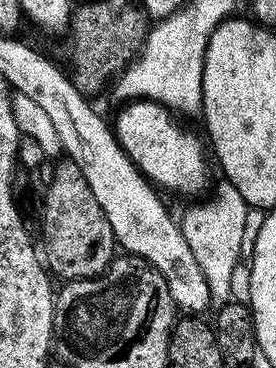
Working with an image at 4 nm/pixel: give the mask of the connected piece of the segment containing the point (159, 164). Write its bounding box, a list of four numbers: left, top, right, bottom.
[115,99,210,196]

